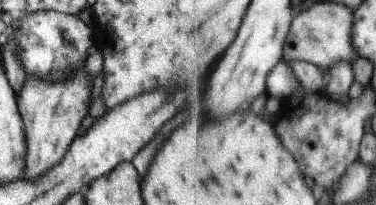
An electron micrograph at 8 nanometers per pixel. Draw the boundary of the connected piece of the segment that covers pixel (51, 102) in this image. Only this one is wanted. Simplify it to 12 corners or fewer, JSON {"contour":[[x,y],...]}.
{"contour":[[84,63],[62,80],[26,75],[16,104],[22,177],[61,161],[91,104]]}

